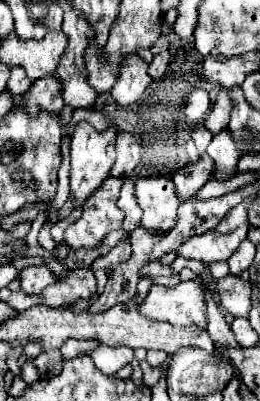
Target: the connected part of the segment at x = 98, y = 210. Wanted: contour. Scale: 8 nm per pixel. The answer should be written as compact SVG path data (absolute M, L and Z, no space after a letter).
M107 178L103 188L87 200L81 218L67 228L65 240L71 248L97 248L111 230L119 230L125 214L117 208L117 198L123 186L123 178Z

